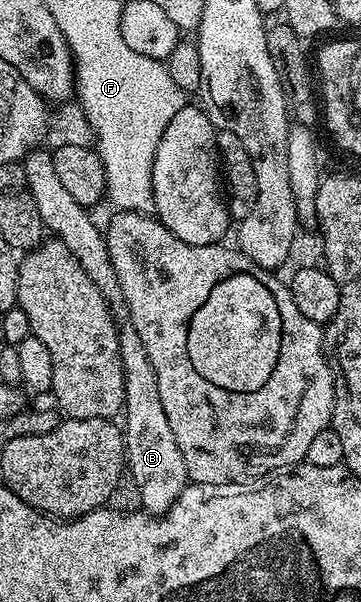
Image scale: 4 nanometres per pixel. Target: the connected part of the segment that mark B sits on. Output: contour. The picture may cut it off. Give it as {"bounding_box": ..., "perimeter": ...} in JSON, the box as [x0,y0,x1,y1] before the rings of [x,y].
{"bounding_box":[21,149,189,515],"perimeter":[[[36,149],[30,151],[21,162],[25,169],[25,179],[27,181],[26,192],[33,197],[37,205],[37,213],[41,213],[41,221],[44,228],[54,238],[63,242],[65,249],[77,257],[81,269],[89,273],[89,281],[97,285],[101,297],[105,297],[111,314],[115,317],[115,322],[119,328],[119,352],[121,353],[121,365],[123,366],[123,376],[125,377],[125,397],[123,398],[123,409],[121,412],[121,430],[123,433],[123,450],[125,452],[125,471],[135,482],[135,491],[139,494],[142,510],[150,511],[153,515],[163,515],[175,504],[177,497],[189,485],[187,470],[185,469],[185,457],[181,457],[181,449],[177,445],[177,437],[173,437],[173,428],[169,425],[169,417],[165,417],[165,409],[161,405],[161,393],[157,393],[157,373],[153,373],[153,365],[149,362],[149,355],[145,353],[145,345],[141,345],[141,337],[137,337],[137,329],[133,329],[129,309],[125,305],[125,293],[121,293],[121,281],[117,281],[117,273],[113,269],[113,261],[109,257],[109,249],[104,232],[97,224],[91,220],[92,212],[83,207],[61,185],[57,177],[57,169],[53,169],[53,154],[50,150]]]}

